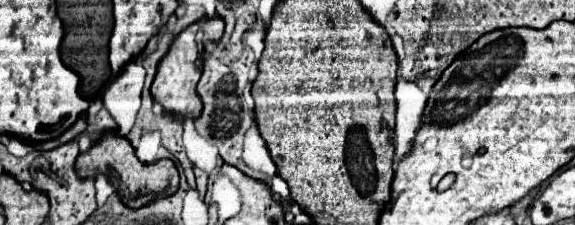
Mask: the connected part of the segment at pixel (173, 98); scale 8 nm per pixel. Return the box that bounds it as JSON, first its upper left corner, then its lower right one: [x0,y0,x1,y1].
[151,17,223,119]

